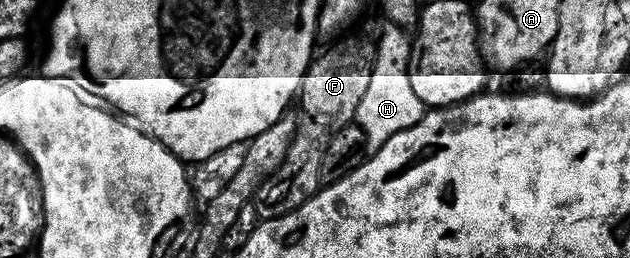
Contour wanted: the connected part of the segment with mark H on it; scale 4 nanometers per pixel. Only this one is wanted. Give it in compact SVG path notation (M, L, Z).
M385 26L384 36L379 36L376 49L376 64L370 77L370 89L366 89L366 97L362 97L362 105L358 105L355 126L366 133L366 145L369 152L375 153L390 141L390 137L398 137L398 133L406 133L406 129L414 129L424 120L426 108L414 93L414 85L410 74L410 60L414 55L414 43L408 40L409 32L405 28Z

